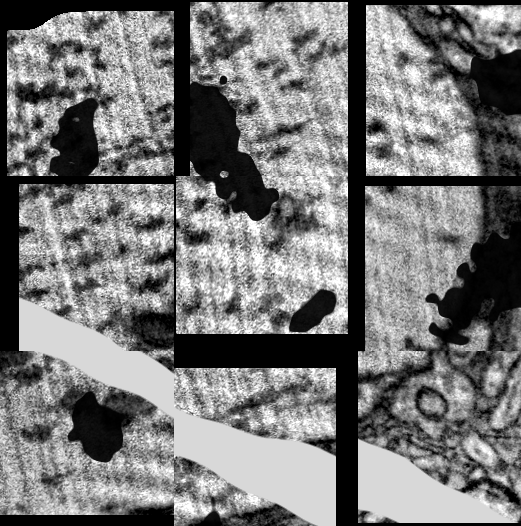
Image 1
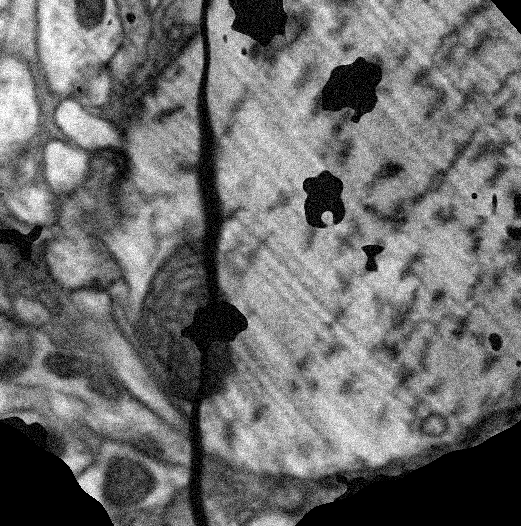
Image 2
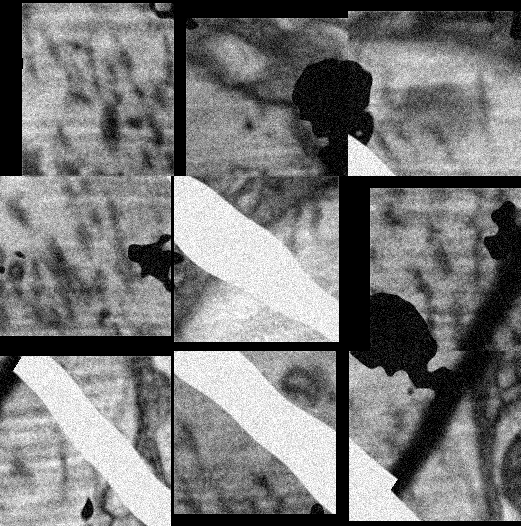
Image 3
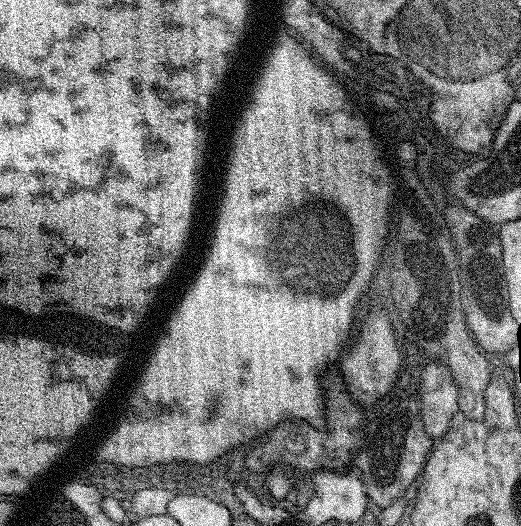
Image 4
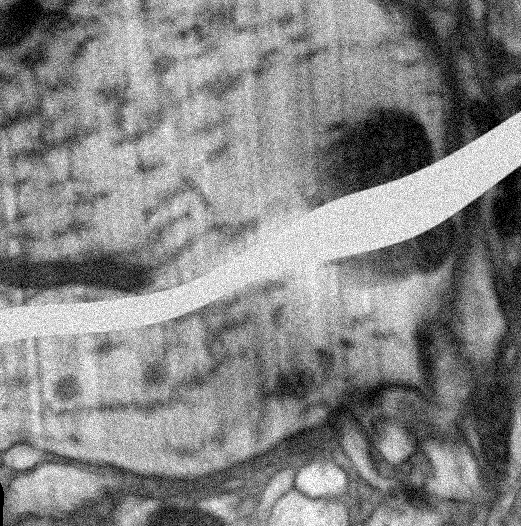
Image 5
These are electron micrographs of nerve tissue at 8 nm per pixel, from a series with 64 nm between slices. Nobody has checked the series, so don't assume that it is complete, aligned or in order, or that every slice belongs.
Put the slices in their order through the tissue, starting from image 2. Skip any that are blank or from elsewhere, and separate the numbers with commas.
2, 5, 4, 3, 1

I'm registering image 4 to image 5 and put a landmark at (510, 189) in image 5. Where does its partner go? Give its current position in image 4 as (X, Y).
(424, 236)

